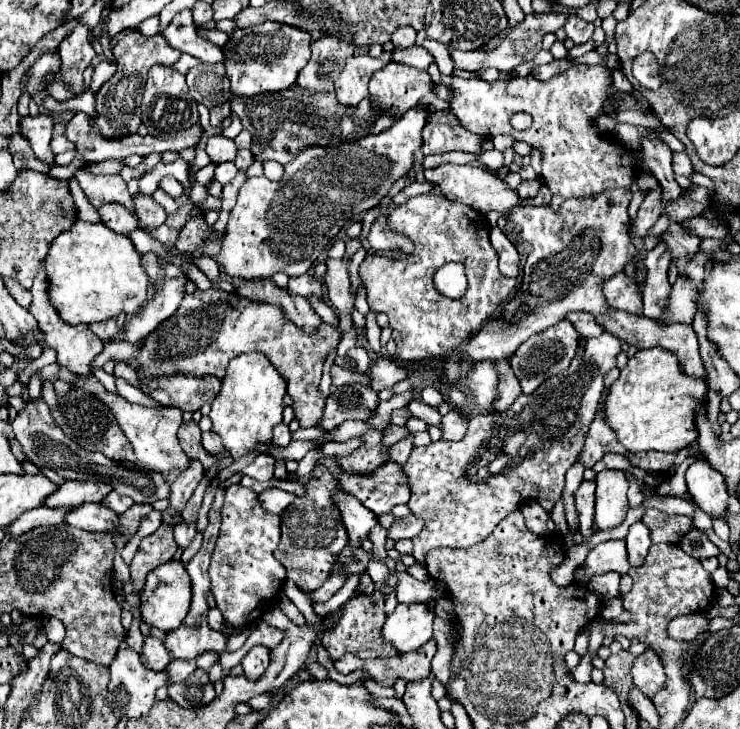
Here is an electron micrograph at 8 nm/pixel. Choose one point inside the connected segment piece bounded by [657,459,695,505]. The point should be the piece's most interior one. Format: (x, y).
(676, 486)

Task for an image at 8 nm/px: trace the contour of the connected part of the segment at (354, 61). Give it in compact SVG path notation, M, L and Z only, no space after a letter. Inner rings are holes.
M384 51L379 59L373 59L369 55L349 57L345 63L345 69L335 79L335 93L337 93L339 103L359 105L359 101L363 101L369 95L367 83L371 79L371 75L377 69L383 69L390 62L391 53L387 53L387 51Z

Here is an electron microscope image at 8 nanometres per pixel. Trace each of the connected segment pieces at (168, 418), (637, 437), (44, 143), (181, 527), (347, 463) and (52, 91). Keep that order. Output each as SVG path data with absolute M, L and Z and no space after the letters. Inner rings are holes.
M47 365L47 367L39 369L35 375L41 381L49 381L49 383L65 381L71 387L83 389L85 393L95 393L95 397L103 397L103 403L111 409L111 413L115 413L115 419L119 421L119 427L123 429L125 437L131 441L139 465L143 465L147 469L177 469L177 467L185 469L189 465L189 457L185 455L185 451L181 449L181 445L177 441L177 429L183 423L179 409L175 409L175 407L151 409L151 407L143 407L143 405L131 405L121 395L109 393L95 375L83 377L83 381L71 381L71 373L67 373L67 369L59 369L59 365Z
M653 347L639 349L621 369L621 377L607 391L603 415L627 451L677 453L697 439L693 417L703 401L707 401L707 385L681 373L673 353Z
M37 115L37 117L21 117L21 135L31 143L33 153L39 157L39 161L53 165L55 163L55 153L51 149L51 131L53 131L53 121L51 115Z
M179 523L175 525L175 541L179 547L189 547L191 539L195 537L195 529L197 529L197 523Z
M369 431L361 439L363 439L363 445L357 451L339 459L343 469L347 469L351 473L371 473L389 459L387 447L381 445L379 431Z
M53 81L47 85L47 93L57 99L57 101L65 101L65 99L71 99L73 93L69 89L65 89L65 85L61 81Z

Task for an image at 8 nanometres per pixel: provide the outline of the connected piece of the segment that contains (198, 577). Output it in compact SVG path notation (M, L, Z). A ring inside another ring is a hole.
M217 487L217 495L215 495L213 507L211 507L211 511L209 511L209 525L207 525L207 529L205 529L203 545L201 545L199 553L197 553L197 555L189 561L189 565L187 565L187 571L189 571L189 577L191 577L192 581L192 601L189 613L181 624L181 627L169 631L167 637L163 639L163 643L167 645L167 651L169 651L175 659L195 659L197 655L201 655L201 653L205 653L205 651L217 651L217 653L227 651L227 635L223 635L221 631L213 631L213 629L209 627L209 623L207 623L207 611L209 611L207 595L211 593L211 583L209 583L207 569L209 569L209 561L211 561L213 547L215 547L215 541L217 541L219 525L221 525L223 493L225 493L225 487Z

